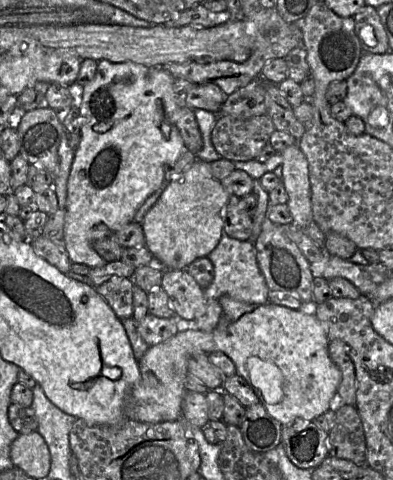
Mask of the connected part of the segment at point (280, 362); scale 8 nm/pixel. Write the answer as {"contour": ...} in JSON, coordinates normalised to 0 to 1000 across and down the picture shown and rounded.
{"contour":[[[687,629],[651,638],[639,650],[616,656],[565,688],[547,683],[539,690],[501,685],[455,690],[427,708],[382,721],[351,750],[356,788],[331,815],[318,842],[318,867],[323,873],[361,881],[458,873],[468,844],[481,742],[501,733],[532,738],[562,731],[593,752],[601,767],[598,779],[626,792],[682,863],[720,888],[751,875],[796,877],[858,840],[868,775],[837,740],[837,710],[802,656]]]}

